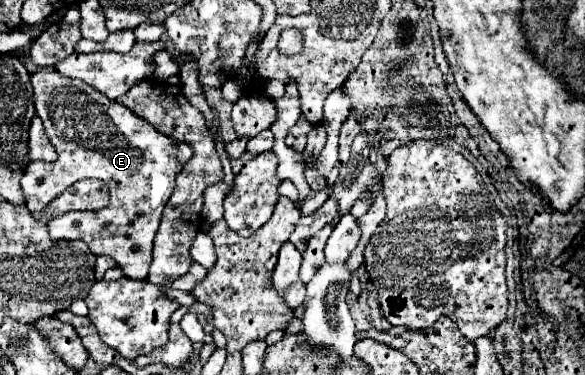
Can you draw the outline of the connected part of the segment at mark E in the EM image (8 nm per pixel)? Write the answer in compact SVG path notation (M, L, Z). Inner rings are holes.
M54 67L36 69L36 73L32 73L32 87L36 115L42 119L58 159L52 163L32 161L24 169L22 193L26 207L38 215L74 181L86 177L102 179L110 189L108 207L100 211L68 211L50 219L50 237L54 241L80 239L94 255L112 257L126 277L146 279L162 209L174 191L176 173L188 161L192 149L184 141L170 141L148 121L134 117L134 111L102 97L84 81L62 77Z

